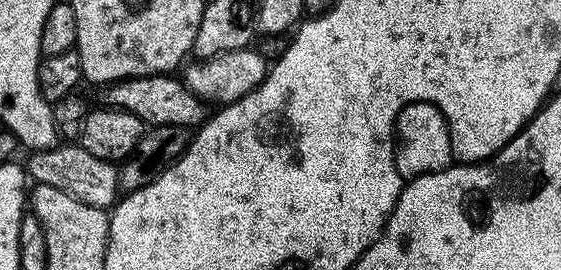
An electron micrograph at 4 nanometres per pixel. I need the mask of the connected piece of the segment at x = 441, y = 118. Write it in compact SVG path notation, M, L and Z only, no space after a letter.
M429 95L406 98L405 103L400 103L397 107L397 112L391 113L388 146L389 161L397 172L397 191L400 193L415 176L466 163L453 145L451 110L447 106L437 104L437 100Z

